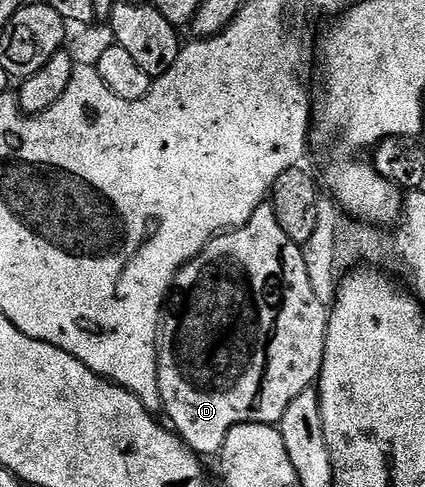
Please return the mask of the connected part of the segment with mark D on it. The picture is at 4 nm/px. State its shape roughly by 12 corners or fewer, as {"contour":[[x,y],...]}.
{"contour":[[271,203],[176,275],[163,415],[201,457],[320,379],[329,309]]}

